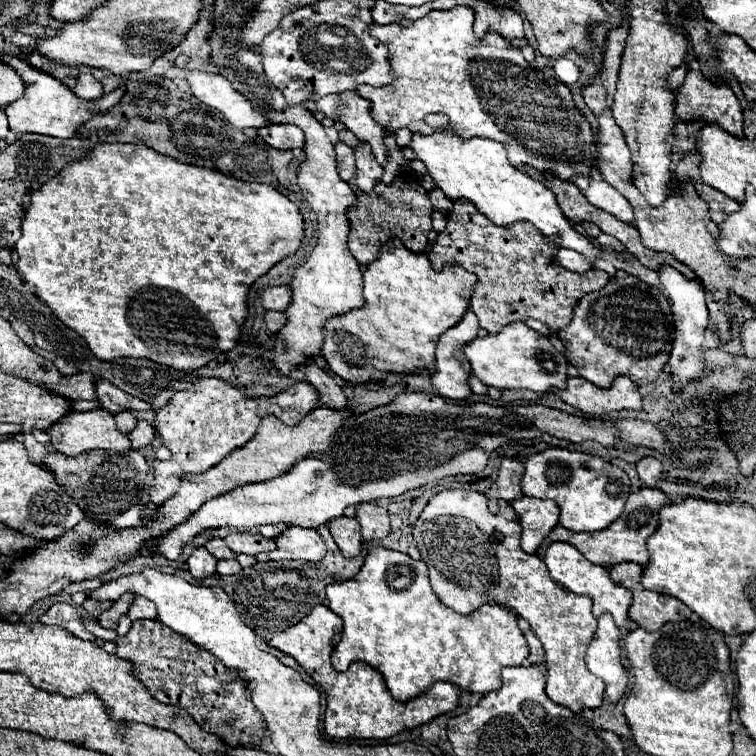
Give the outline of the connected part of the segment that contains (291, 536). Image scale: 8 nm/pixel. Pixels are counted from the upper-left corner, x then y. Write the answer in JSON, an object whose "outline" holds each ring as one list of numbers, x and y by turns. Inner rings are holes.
{"outline":[[288,526,276,538,276,550,270,552,272,560,304,560,320,562,326,554,326,544,314,528]]}

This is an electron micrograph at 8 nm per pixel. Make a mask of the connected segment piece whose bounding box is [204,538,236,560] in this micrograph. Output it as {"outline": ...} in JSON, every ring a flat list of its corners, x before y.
{"outline":[[212,538,210,542,206,542,204,544,208,550,210,550,210,554,214,554,218,560,222,560,222,558,226,558,226,560,230,560,230,558,236,558,236,554,226,546,226,542,224,540,220,540,220,538]]}

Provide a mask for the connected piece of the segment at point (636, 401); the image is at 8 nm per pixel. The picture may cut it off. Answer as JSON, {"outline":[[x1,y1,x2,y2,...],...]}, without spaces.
{"outline":[[618,376,612,388,602,390,584,378,568,378,566,390,554,390,566,404,590,416,604,416,614,410,642,410,638,386,626,376]]}

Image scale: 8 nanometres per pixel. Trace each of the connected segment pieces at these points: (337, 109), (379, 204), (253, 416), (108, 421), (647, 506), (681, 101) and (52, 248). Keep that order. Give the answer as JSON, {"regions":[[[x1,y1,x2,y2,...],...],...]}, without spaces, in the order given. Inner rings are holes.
{"regions":[[[342,92,336,96,324,96,316,102,318,112,332,118,334,122,340,120,346,124,348,130,356,134,358,140,366,142,376,156,376,162,384,166,388,162,388,148,384,144,384,128,372,120,370,116,370,102,358,96,356,92]],[[398,176,392,186,384,186,382,182,378,182,370,194,358,194,358,204,350,214,350,252,364,268,378,258,380,246,394,238,400,238,410,252,420,254,428,244,428,232,432,228,430,214,432,204,428,200,428,194,418,186,414,176]],[[204,378,190,388,176,392,168,406,156,412,156,428,164,446,172,452,170,460,154,462,154,484,150,488,150,502,162,506,170,496,178,492,180,478,186,472,206,472,218,464,226,454,246,444,260,426,264,416,274,414,288,426,298,424,318,402,318,392,308,382,298,382,292,388,272,396,272,398,246,398,234,386]],[[94,408,90,412,68,412,62,420,52,424,46,432,50,434,50,446,66,456,78,456,82,452,96,450,96,448,118,450,118,452,130,450,128,436,118,432,118,428,114,424,114,416,110,412,106,412,104,408]],[[642,488,636,494,628,496,626,508,622,512,622,516,618,516,618,520,614,520,614,524,610,524,608,528,604,528,602,532,570,532,562,526,556,526,550,536,544,540,544,544,538,550,538,556,544,556,548,544,552,542,568,542,574,548,578,548,586,560,600,564,600,566,614,566,620,562,636,562,636,564,648,564,650,556,646,550,646,540,654,534,654,530,658,528,658,508,670,504,670,500,666,498,666,494,658,488]],[[692,62,692,68,686,72,686,80,676,94,676,116,682,122,704,122,704,124,718,124,722,130,732,132,732,136,744,138,744,122,742,122,742,106,738,98,726,84,714,84,700,72,700,64]],[[98,144,86,158,66,164,66,168,58,172,58,176,50,178,46,184,40,186,40,190,32,194,32,204,22,220,22,238,16,242,16,252,18,274,22,276,22,280,32,282,36,286,36,296,44,300,68,328,76,330,88,342,96,358,148,358,152,362,188,372,206,364,206,352,230,352,236,346,240,326,248,316,246,298,250,286,260,276,264,276,274,264,292,256,300,248,302,238,304,222,300,210,274,186,242,182,234,176,224,176,218,170,182,164,170,156,164,156,140,144],[188,346,198,346,200,350,190,352]]]}

